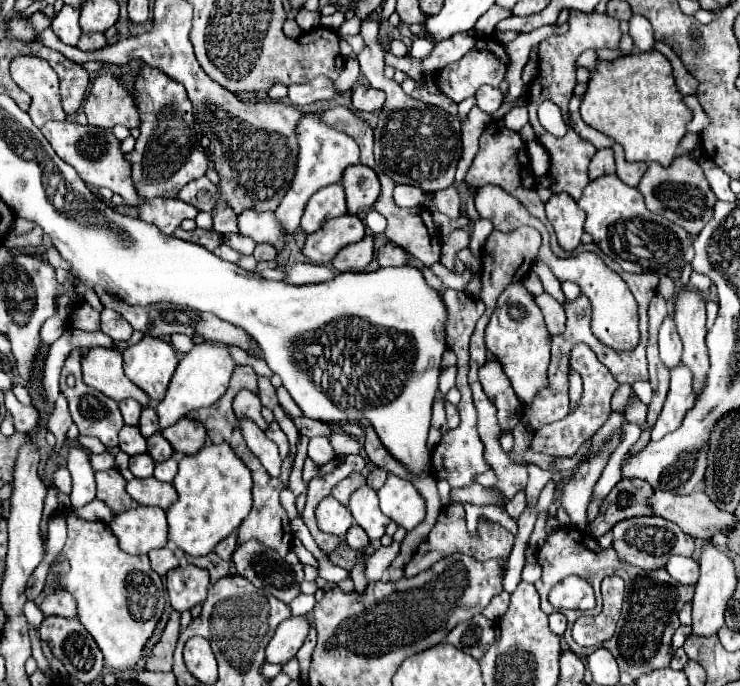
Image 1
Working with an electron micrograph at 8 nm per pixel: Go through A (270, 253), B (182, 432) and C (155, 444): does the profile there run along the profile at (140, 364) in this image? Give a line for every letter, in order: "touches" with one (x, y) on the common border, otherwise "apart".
A: apart
B: apart
C: apart

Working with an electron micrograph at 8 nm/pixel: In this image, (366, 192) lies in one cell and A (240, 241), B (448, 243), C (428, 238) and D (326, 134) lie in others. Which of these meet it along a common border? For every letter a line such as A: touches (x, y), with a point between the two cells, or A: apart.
A: apart
B: apart
C: touches (380, 189)
D: touches (345, 169)

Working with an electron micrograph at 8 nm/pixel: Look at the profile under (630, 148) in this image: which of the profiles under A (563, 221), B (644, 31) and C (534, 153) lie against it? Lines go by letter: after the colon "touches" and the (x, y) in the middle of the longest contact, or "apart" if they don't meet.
A: apart
B: touches (644, 51)
C: apart

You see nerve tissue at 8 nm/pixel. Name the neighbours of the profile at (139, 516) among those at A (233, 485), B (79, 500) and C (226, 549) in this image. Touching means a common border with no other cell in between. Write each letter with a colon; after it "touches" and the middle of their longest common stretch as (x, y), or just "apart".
A: touches (167, 524)
B: apart
C: apart

